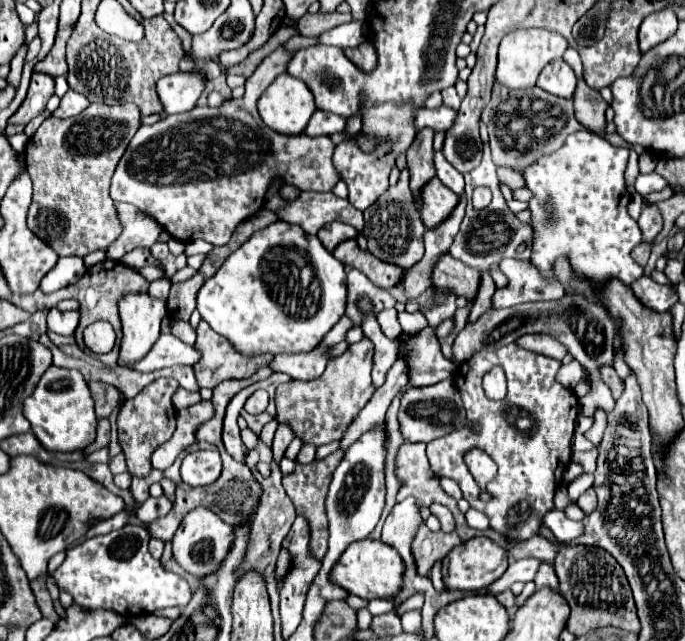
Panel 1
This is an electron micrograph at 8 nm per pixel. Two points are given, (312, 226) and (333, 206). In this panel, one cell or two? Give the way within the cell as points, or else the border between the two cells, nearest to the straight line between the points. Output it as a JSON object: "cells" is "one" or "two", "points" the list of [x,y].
{"cells":"one","points":[[320,215]]}

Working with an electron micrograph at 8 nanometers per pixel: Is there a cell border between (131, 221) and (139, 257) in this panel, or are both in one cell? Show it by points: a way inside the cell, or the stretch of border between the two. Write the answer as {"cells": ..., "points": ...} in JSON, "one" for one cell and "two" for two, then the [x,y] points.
{"cells":"two","points":[[119,262],[119,260],[126,253],[129,253],[130,251],[132,251],[132,249],[135,249],[136,247],[150,248]]}

